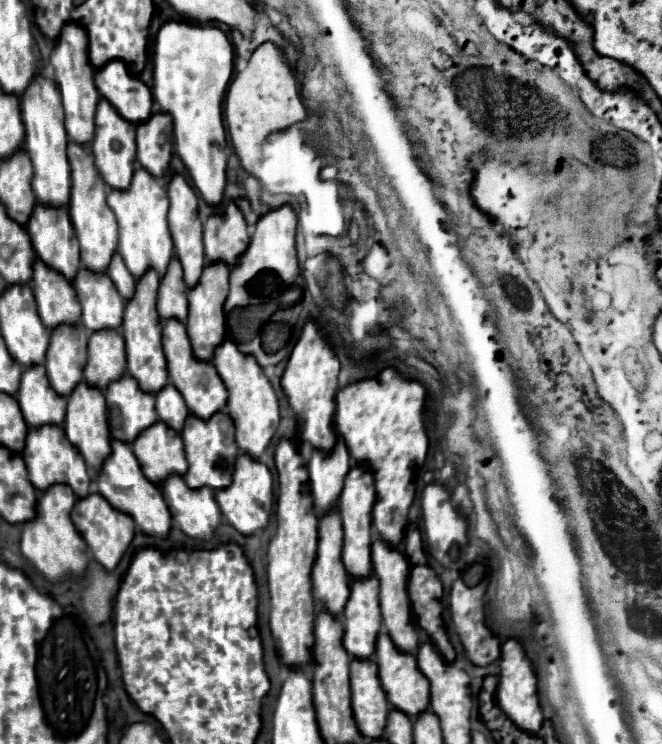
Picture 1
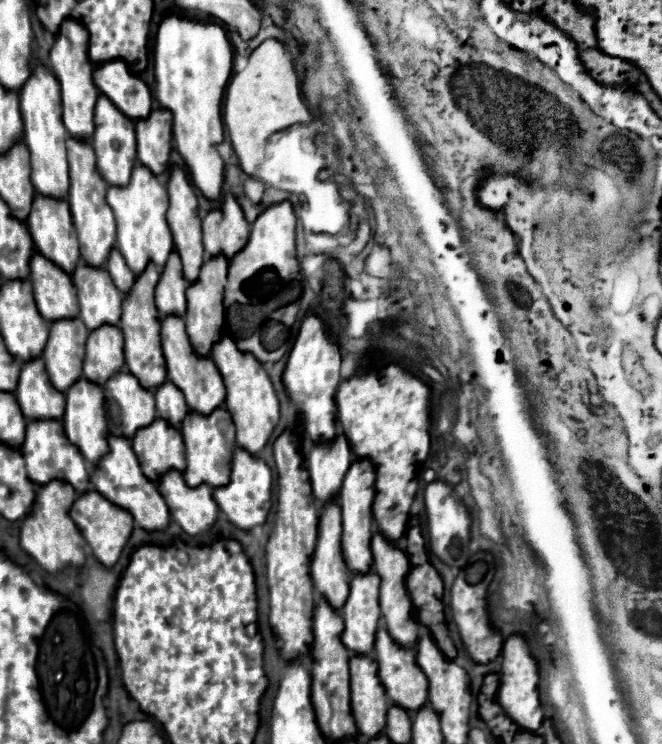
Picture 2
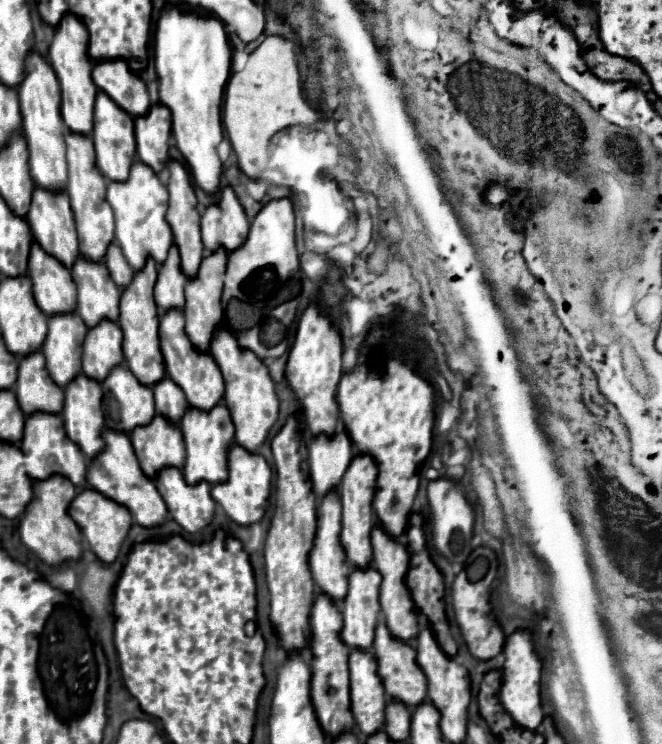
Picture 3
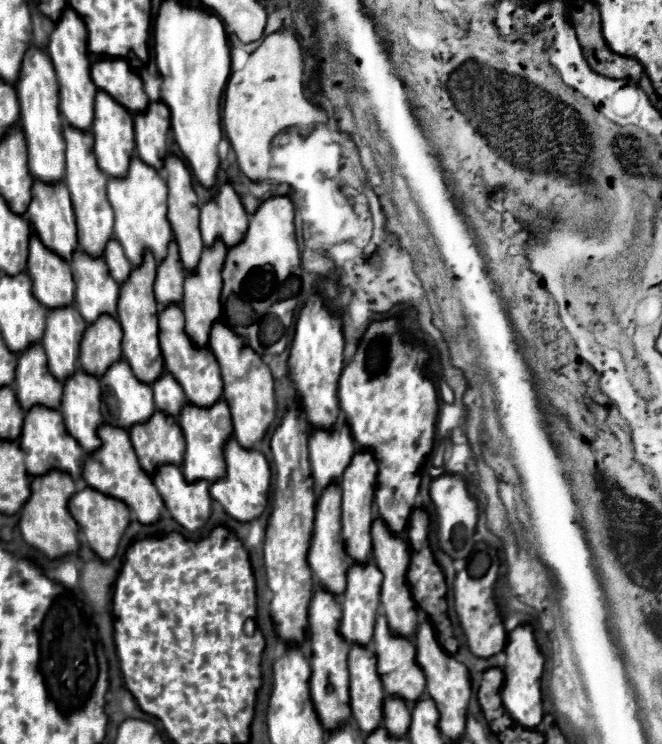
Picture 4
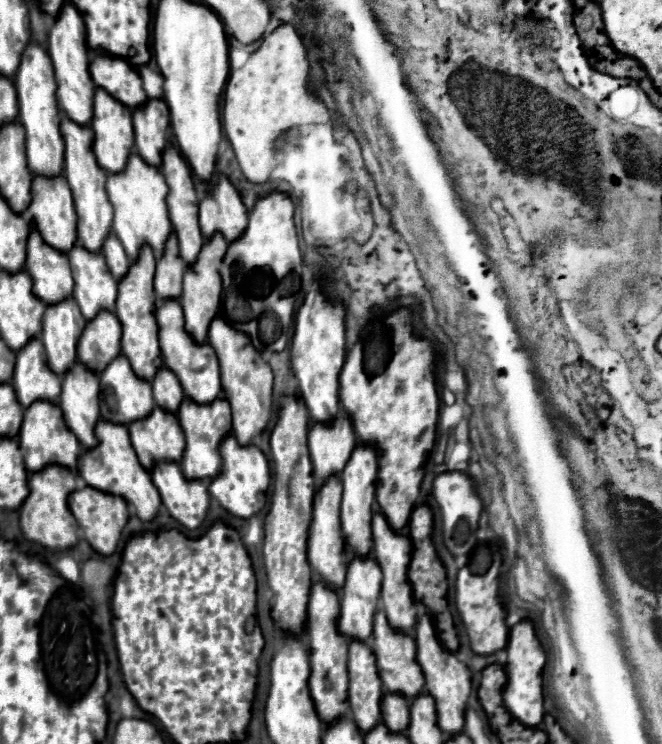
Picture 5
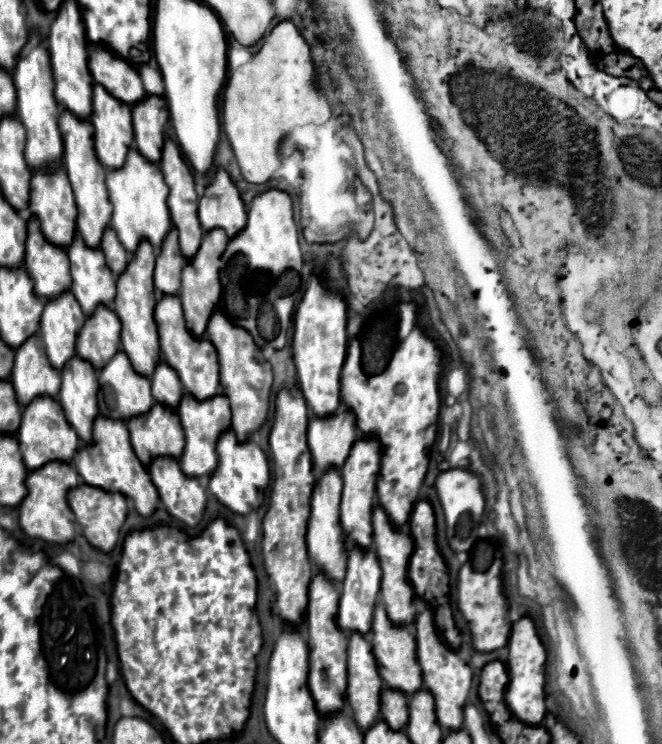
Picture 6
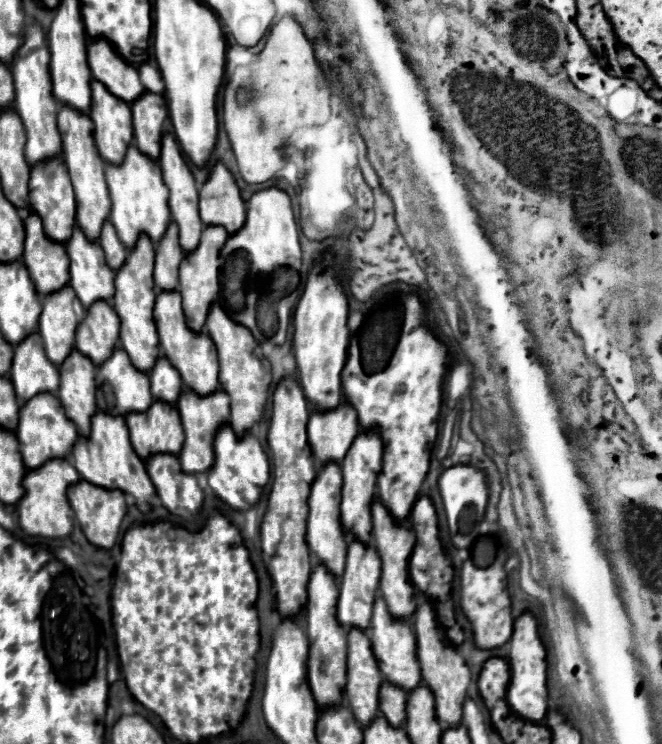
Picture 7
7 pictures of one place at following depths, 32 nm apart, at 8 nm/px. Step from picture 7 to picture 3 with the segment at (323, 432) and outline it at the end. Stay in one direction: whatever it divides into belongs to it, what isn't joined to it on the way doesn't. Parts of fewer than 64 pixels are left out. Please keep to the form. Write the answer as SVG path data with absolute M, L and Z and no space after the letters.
M336 432L336 436L316 436L310 440L310 476L312 490L318 498L322 498L330 488L336 488L354 458L352 440L348 434Z

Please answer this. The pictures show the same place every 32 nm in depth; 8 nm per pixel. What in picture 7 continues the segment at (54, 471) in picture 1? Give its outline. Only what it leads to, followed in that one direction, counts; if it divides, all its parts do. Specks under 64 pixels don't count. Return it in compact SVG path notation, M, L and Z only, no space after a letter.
M36 396L20 408L20 424L16 428L18 446L28 468L38 468L50 458L66 458L76 442L76 426L66 418L64 406L56 396Z

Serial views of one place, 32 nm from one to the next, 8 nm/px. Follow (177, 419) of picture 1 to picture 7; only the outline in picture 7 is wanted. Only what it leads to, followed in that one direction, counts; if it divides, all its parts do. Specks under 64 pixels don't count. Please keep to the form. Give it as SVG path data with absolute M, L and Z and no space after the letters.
M160 356L160 360L156 360L156 368L152 368L150 384L154 398L176 404L182 388L180 374L176 372L176 368L172 368L172 364L168 364L166 356Z

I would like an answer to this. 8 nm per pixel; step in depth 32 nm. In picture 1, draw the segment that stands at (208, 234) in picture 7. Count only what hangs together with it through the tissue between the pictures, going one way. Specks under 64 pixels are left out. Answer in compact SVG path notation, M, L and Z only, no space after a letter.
M224 262L206 264L202 268L202 276L194 288L188 290L188 318L186 318L186 332L194 350L194 356L200 360L212 360L214 348L224 340L224 300L228 294L228 274L230 268Z

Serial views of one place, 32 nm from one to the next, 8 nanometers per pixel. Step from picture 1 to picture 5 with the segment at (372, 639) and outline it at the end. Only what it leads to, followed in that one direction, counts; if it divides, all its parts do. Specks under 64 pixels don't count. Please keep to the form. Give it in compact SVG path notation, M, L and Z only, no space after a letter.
M352 556L340 600L340 632L346 634L348 638L358 636L360 640L368 640L368 636L372 634L374 614L380 596L380 582L382 582L382 572L374 556L368 556L368 560L360 560L360 556Z

